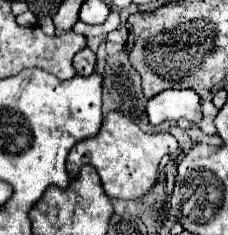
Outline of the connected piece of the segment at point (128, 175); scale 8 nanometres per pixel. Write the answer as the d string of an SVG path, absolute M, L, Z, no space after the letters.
M108 113L96 137L76 143L76 149L72 149L72 153L68 155L66 169L70 177L76 179L82 165L92 165L98 171L102 187L110 199L132 201L144 197L154 187L160 159L174 149L178 149L178 141L170 133L146 135L122 113Z

